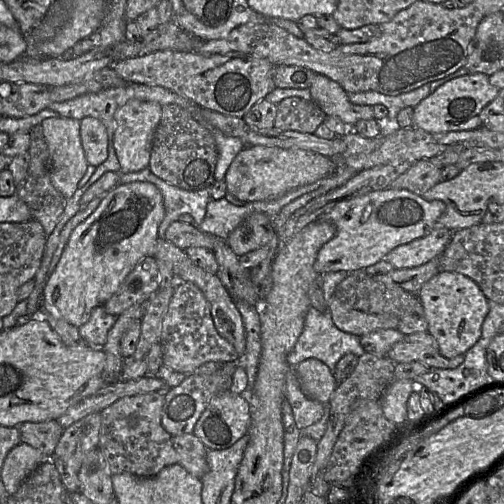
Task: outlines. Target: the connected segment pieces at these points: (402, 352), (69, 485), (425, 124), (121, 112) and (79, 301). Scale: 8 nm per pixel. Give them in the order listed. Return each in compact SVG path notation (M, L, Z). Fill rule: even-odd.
M428 332L405 335L394 344L387 358L395 364L420 362L430 368L455 369L464 362L464 354L453 358L441 355L436 339Z
M92 413L74 422L64 432L53 454L61 480L69 493L80 493L78 477L87 453L99 447L101 413Z
M482 73L454 78L438 87L414 107L414 127L435 134L477 129L482 126L482 110L497 97L499 91L490 84L489 76Z
M131 99L115 112L114 149L123 173L149 167L155 131L162 118L162 105L157 102Z
M132 182L114 187L102 198L95 211L71 233L57 266L44 286L41 308L77 328L85 324L92 310L104 305L134 267L143 258L153 256L159 239L159 226L164 217L163 195L155 185Z

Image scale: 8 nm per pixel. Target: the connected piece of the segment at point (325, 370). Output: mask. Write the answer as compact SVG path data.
M308 358L295 367L297 377L304 393L323 404L328 404L338 383L333 371L315 358Z

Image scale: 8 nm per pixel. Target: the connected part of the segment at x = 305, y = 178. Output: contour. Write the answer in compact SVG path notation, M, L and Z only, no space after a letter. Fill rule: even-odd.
M245 146L231 163L224 181L227 192L244 203L274 199L290 189L323 179L336 171L336 158L303 149Z

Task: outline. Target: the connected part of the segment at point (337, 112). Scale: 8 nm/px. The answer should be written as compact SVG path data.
M316 73L309 90L312 101L327 116L336 116L349 127L359 120L374 119L372 106L353 104L343 87L325 75Z

